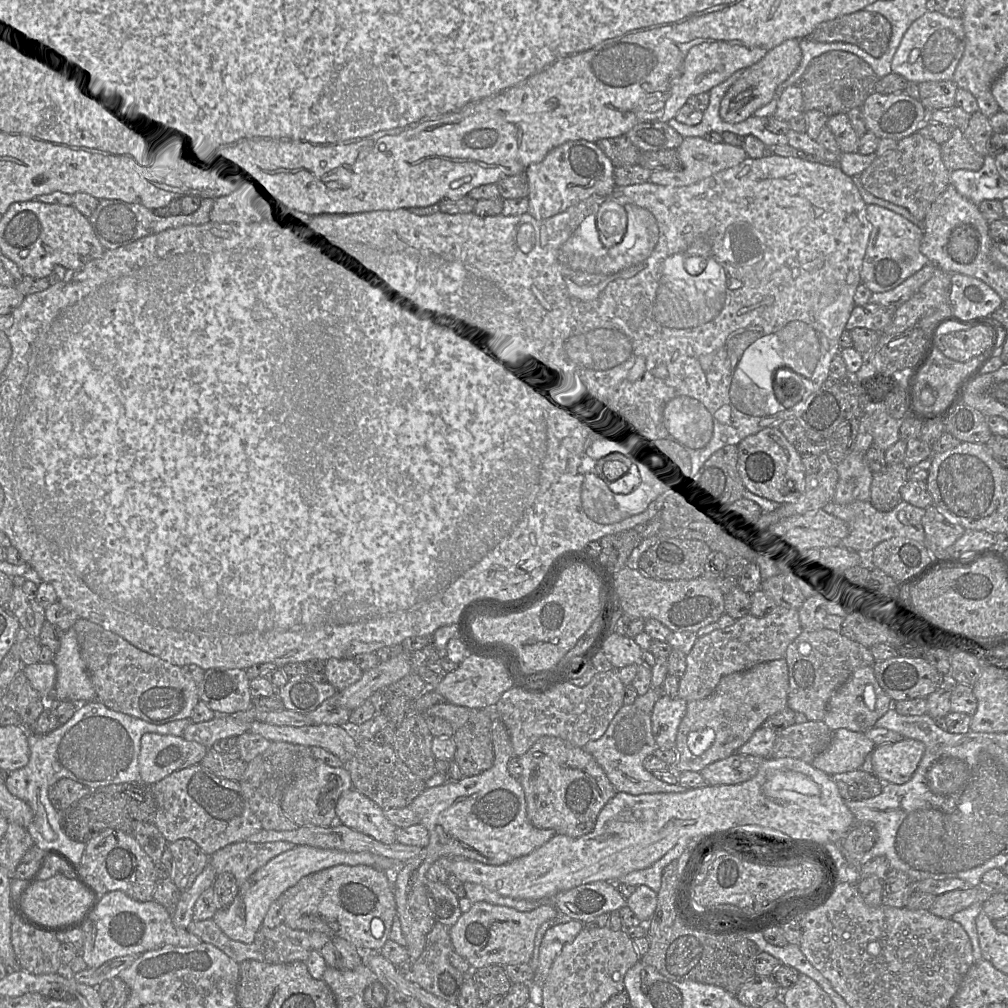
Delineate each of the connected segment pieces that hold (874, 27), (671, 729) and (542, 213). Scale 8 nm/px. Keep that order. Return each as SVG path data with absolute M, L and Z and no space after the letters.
M860 10L818 24L807 38L816 42L845 42L879 58L888 49L892 26L881 14Z
M661 695L651 712L652 733L658 749L672 749L676 746L679 724L687 709L687 701Z
M572 140L552 149L545 158L525 170L528 182L528 211L537 220L547 219L592 196L612 192L616 184L614 164L596 145L587 140Z

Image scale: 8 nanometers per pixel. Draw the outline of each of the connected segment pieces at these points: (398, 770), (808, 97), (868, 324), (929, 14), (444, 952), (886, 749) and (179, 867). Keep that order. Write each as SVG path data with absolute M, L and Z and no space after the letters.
M357 739L357 751L345 768L350 773L352 789L370 798L383 810L407 807L427 788L426 782L412 773L398 757L393 746L380 745L374 739Z
M832 50L815 57L795 85L803 96L803 110L816 110L826 116L848 113L855 107L862 107L865 100L875 92L880 78L872 67L859 56L847 51Z
M871 302L863 306L855 306L846 323L846 330L867 328L880 333L892 322L896 308Z
M927 11L908 28L893 60L892 72L908 81L953 80L955 70L963 56L966 43L962 18L952 18L942 12Z
M436 922L426 937L423 952L415 961L412 961L410 969L403 974L404 978L440 999L457 1004L465 974L451 965L449 955L453 951L449 927Z
M909 738L876 746L871 753L873 774L883 783L905 784L916 771L924 752L924 743Z
M178 839L167 844L172 857L170 879L177 888L184 892L188 890L196 877L209 863L209 857L191 839Z

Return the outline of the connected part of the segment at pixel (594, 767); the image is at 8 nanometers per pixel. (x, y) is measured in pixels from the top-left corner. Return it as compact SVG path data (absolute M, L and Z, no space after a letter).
M542 736L522 756L518 757L522 773L518 779L526 801L527 817L538 829L552 829L559 835L578 838L594 829L597 817L603 807L616 795L604 770L595 759L582 748L554 736Z

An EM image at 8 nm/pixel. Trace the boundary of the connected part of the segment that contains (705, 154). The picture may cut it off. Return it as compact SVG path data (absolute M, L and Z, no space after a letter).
M703 137L684 138L676 150L679 158L679 167L676 170L652 172L648 180L650 183L667 187L689 186L723 170L735 167L747 158L747 154L742 147L725 143L712 144Z

